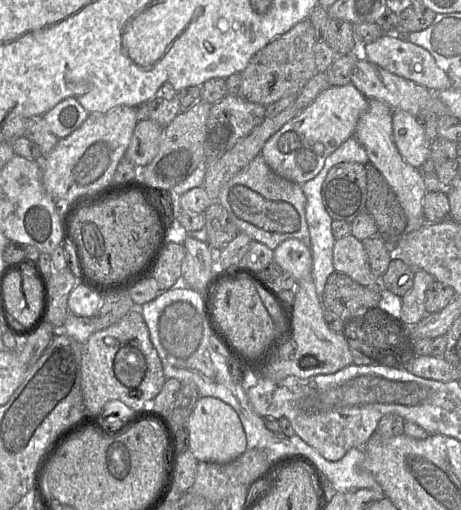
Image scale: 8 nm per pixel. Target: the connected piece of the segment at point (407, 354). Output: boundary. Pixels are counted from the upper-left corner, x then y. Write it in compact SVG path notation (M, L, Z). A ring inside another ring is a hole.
M378 307L370 308L346 321L342 334L348 341L350 348L355 348L376 363L372 365L406 368L407 364L417 357L409 327L401 318L396 319Z

